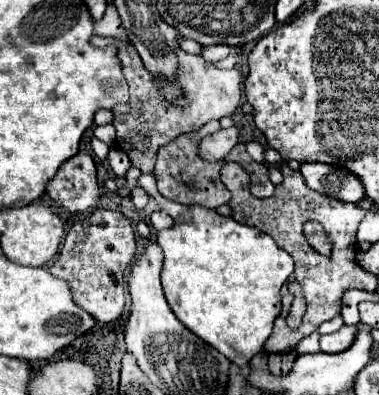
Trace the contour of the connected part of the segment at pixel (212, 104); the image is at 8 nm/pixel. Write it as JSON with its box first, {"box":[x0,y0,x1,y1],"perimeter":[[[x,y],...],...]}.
{"box":[92,37,244,173],"perimeter":[[[92,37],[94,45],[116,45],[118,57],[124,67],[124,77],[130,85],[130,101],[126,105],[118,105],[114,109],[114,121],[116,127],[116,141],[118,147],[130,157],[130,163],[138,167],[142,173],[148,173],[154,169],[156,153],[162,145],[172,143],[178,135],[196,131],[202,125],[206,125],[212,119],[230,117],[240,107],[242,99],[242,85],[244,75],[240,69],[216,69],[212,63],[206,63],[198,55],[190,55],[186,51],[180,51],[180,73],[178,73],[178,85],[182,87],[182,97],[174,101],[172,105],[164,99],[164,95],[158,91],[158,85],[152,81],[152,75],[144,69],[142,59],[138,57],[136,49],[132,45],[124,45],[116,39],[108,37]]]}

